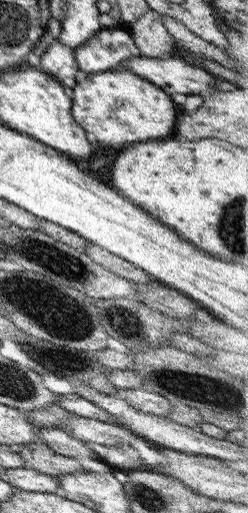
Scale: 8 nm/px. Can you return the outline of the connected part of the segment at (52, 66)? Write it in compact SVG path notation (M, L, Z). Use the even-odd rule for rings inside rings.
M56 38L40 56L41 72L52 76L58 83L69 85L80 75L74 51L62 45Z

